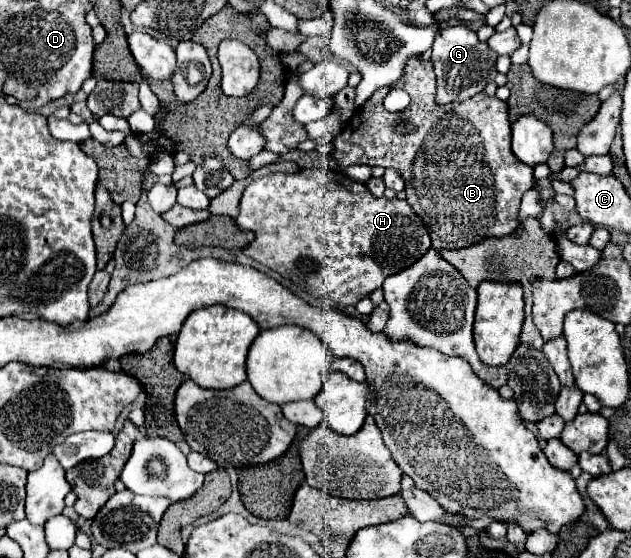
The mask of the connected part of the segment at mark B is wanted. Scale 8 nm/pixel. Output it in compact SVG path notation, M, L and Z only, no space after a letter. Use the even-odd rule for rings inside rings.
M414 55L414 57L410 57L410 59L406 61L404 75L402 75L392 87L376 89L374 95L352 115L352 119L350 119L348 123L344 123L342 133L340 133L340 135L336 137L336 141L334 141L334 153L332 153L334 159L338 161L338 165L340 165L342 169L346 169L346 167L350 167L350 165L356 165L356 163L370 165L370 167L376 167L376 165L378 165L378 167L392 167L392 169L396 169L396 171L404 177L404 181L406 181L406 197L408 197L408 203L412 205L414 213L424 221L424 225L426 225L426 229L428 229L428 233L430 233L430 237L432 237L432 247L434 247L436 251L440 251L440 249L462 249L462 247L474 245L474 243L478 243L478 241L482 241L482 239L486 239L486 237L504 237L504 235L514 233L514 231L518 229L520 199L522 199L522 195L534 185L534 177L532 177L532 167L528 167L526 163L518 161L516 155L514 155L512 149L510 149L508 105L506 105L504 101L500 101L498 97L488 97L486 93L478 93L476 97L472 97L472 99L468 99L468 101L454 101L454 103L448 103L448 105L438 105L438 103L434 101L434 97L436 97L436 75L434 75L432 63L430 63L430 61L424 63L418 55ZM392 87L400 87L400 89L404 89L404 91L412 97L410 105L408 105L404 111L400 111L400 113L390 113L390 111L386 111L384 105L382 105L384 97L388 95L388 91L390 91Z

